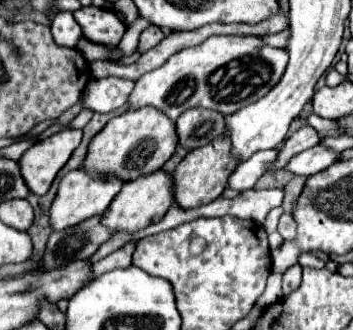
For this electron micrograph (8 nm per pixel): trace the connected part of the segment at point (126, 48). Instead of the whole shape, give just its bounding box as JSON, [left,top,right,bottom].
[117,16,151,56]

